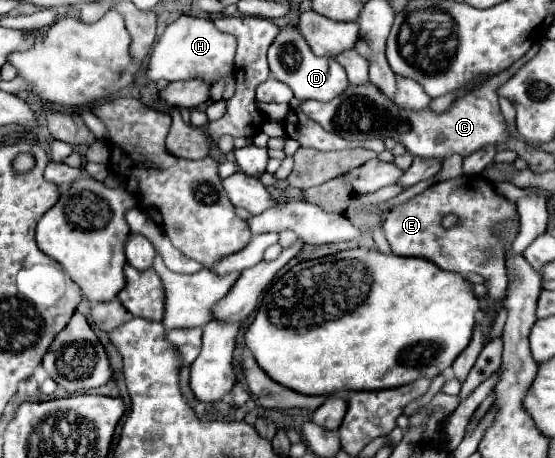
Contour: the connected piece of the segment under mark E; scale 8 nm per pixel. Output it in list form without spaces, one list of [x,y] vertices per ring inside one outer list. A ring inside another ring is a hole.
[[[460,176],[436,182],[422,194],[394,206],[386,214],[384,232],[392,252],[398,256],[420,256],[434,262],[442,270],[458,274],[474,272],[484,276],[488,296],[482,308],[486,308],[488,300],[502,298],[508,288],[508,270],[504,262],[506,248],[502,244],[502,236],[498,236],[494,228],[502,224],[502,220],[518,220],[514,204],[516,202],[498,194],[492,182],[484,176]],[[446,214],[456,214],[460,222],[452,228],[444,228],[442,218]]]

